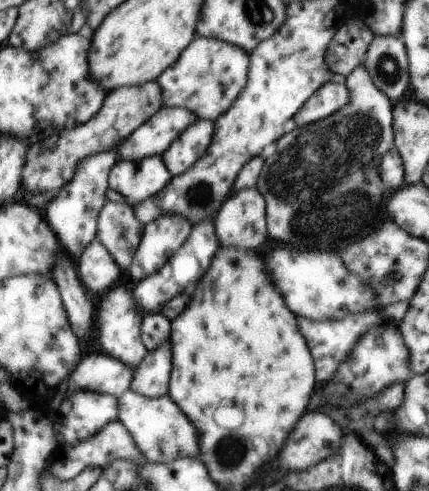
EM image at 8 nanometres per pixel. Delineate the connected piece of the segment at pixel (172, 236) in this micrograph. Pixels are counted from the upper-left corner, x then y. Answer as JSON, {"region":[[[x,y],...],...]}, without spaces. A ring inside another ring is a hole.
{"region":[[[163,215],[147,223],[128,268],[132,280],[138,284],[161,268],[183,246],[192,227],[181,215]]]}

